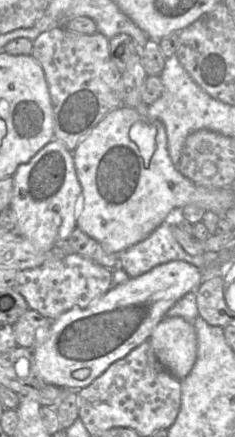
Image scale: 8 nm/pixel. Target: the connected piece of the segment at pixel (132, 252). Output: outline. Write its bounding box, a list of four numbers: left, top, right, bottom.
[119,209,217,278]

